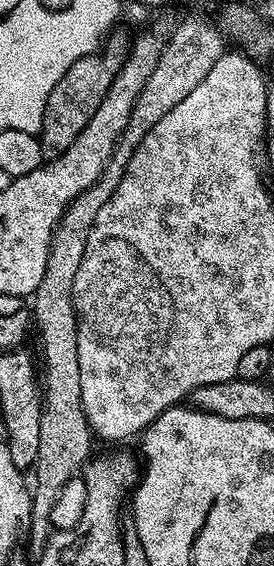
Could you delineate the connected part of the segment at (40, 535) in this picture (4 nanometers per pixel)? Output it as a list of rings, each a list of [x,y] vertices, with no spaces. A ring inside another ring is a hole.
[[[188,16],[173,30],[172,37],[160,49],[154,74],[146,78],[146,86],[142,86],[142,94],[138,94],[134,102],[130,122],[126,122],[126,130],[122,130],[114,154],[110,162],[106,162],[100,180],[78,194],[74,202],[70,202],[52,235],[50,254],[46,258],[46,274],[42,274],[42,282],[38,282],[38,290],[30,300],[30,316],[34,321],[34,332],[40,335],[40,356],[44,359],[38,458],[34,465],[36,488],[34,484],[30,521],[32,544],[36,550],[43,549],[53,531],[52,511],[56,508],[60,491],[67,486],[68,479],[75,472],[77,475],[83,469],[94,452],[94,433],[82,406],[82,374],[78,370],[78,320],[74,306],[74,278],[78,278],[78,266],[82,266],[94,218],[98,218],[98,210],[110,202],[110,194],[118,190],[118,182],[122,182],[122,174],[142,138],[146,138],[148,131],[158,126],[158,122],[162,122],[162,118],[166,118],[166,114],[170,114],[170,110],[174,110],[174,106],[178,106],[178,102],[182,102],[182,98],[186,98],[186,94],[190,94],[190,90],[194,90],[194,86],[198,86],[206,74],[210,74],[210,66],[214,66],[214,62],[218,62],[225,51],[225,37],[213,21],[211,24],[200,16]]]

